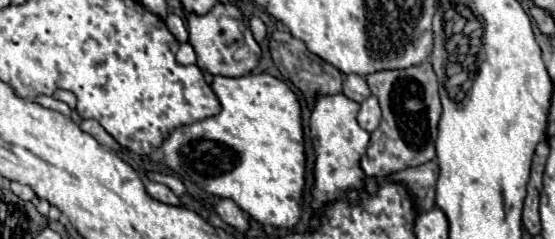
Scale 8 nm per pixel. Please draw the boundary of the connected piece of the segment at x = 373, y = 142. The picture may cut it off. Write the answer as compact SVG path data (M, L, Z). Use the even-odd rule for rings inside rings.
M430 62L404 68L404 70L384 70L366 76L372 94L378 98L382 108L382 122L372 132L366 154L360 160L360 168L366 176L376 176L384 180L388 174L406 170L410 166L424 164L436 158L434 140L438 134L440 120L440 98L438 98L438 82ZM398 124L398 136L396 136Z

